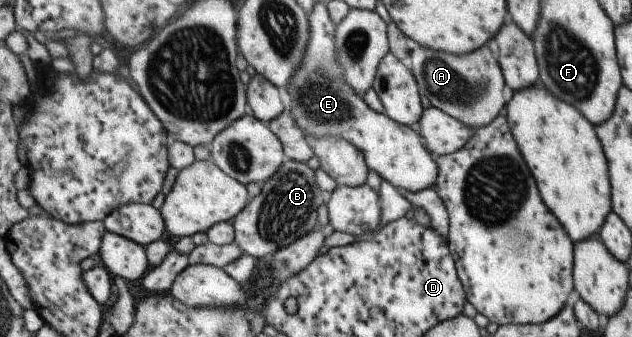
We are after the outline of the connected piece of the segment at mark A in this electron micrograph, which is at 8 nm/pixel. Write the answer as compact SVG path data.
M416 44L408 64L417 77L421 95L427 97L431 106L442 109L474 130L493 123L507 106L504 90L508 84L504 69L500 60L494 58L490 46L459 55Z

